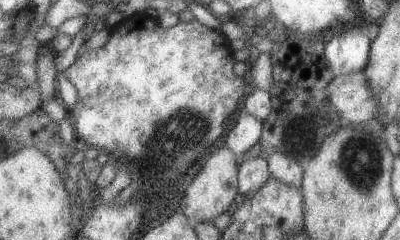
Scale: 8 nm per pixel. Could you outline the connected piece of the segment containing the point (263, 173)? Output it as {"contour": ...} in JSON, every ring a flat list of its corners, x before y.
{"contour":[[261,156,246,157,240,164,238,171,238,195,239,199,247,198,255,191,259,191,270,178,268,161]]}

